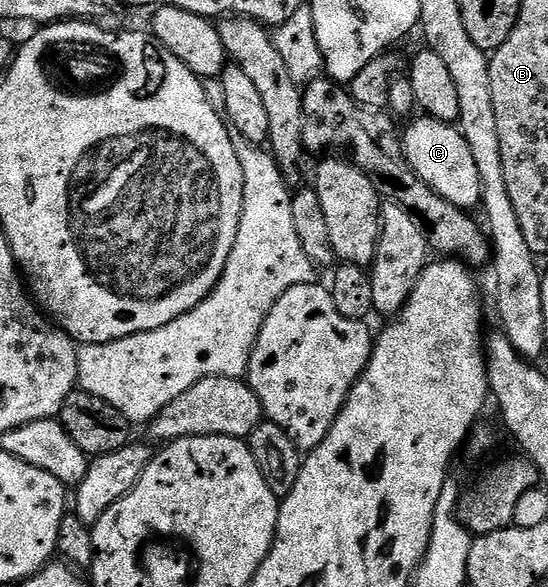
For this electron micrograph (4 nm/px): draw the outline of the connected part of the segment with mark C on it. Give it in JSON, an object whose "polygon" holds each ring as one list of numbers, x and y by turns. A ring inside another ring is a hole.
{"polygon":[[413,118,413,123,402,131,404,152,406,161,410,161,410,169,414,169,414,173,446,201,465,209,479,208,478,165,474,165,474,153,470,153,470,145,466,145,466,137,462,137,459,126,437,119,419,118]]}

